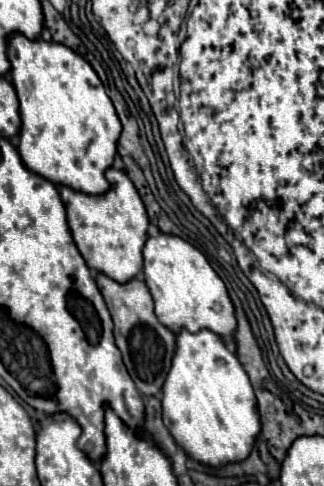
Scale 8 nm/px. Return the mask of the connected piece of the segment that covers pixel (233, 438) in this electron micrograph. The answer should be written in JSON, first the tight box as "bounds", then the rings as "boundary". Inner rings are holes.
{"bounds":[162,329,260,467],"boundary":[[[182,329],[176,335],[176,351],[174,351],[172,367],[162,387],[162,413],[164,419],[168,419],[164,423],[172,433],[172,437],[176,439],[176,443],[180,443],[180,447],[190,457],[212,467],[246,459],[246,455],[254,445],[256,435],[260,433],[260,415],[258,415],[258,405],[250,379],[244,367],[240,365],[238,357],[226,349],[222,337],[210,329],[202,329],[198,333],[190,333]]]}

